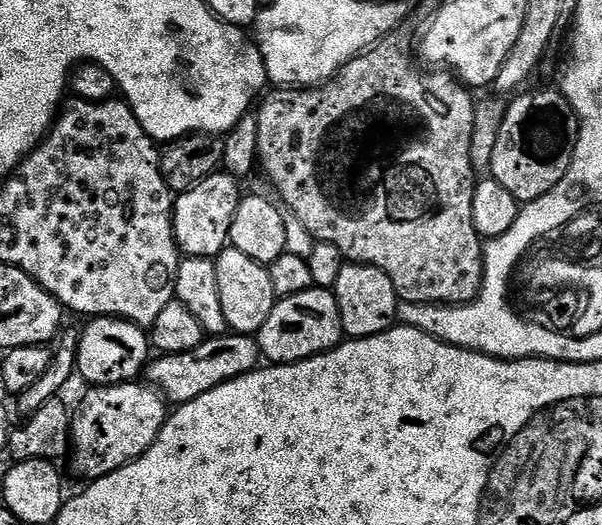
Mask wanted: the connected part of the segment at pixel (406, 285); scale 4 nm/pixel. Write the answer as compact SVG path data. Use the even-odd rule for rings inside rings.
M392 32L380 39L371 49L349 60L334 78L314 88L279 88L262 99L255 118L255 148L257 162L275 185L277 193L287 204L286 209L298 216L313 239L336 246L344 259L351 264L375 266L393 284L396 296L403 302L421 306L464 306L472 302L483 286L484 239L479 237L473 224L473 196L477 185L477 173L470 162L470 144L473 137L474 114L477 103L471 99L472 91L460 84L450 73L415 70L411 63L413 42L402 32Z

